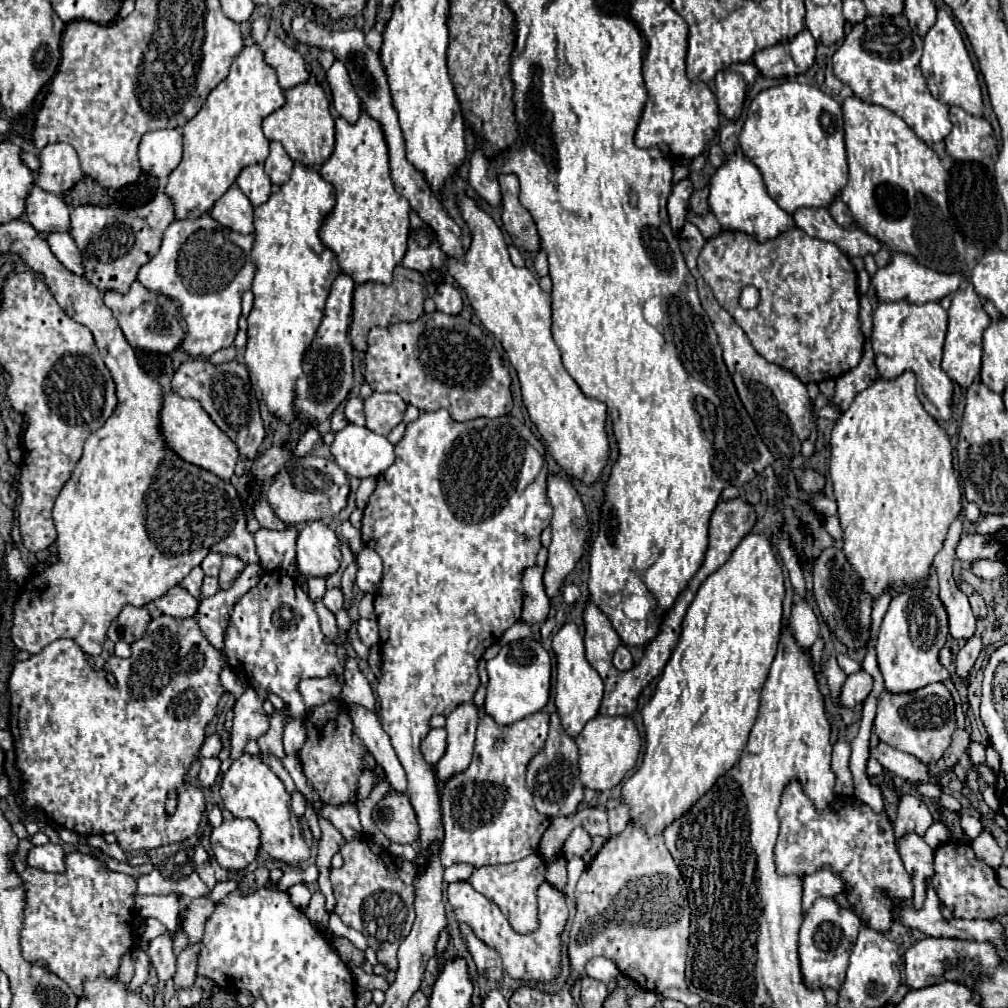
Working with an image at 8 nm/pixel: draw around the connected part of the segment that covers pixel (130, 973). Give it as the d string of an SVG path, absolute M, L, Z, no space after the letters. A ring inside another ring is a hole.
M126 955L126 957L122 959L120 969L118 969L118 979L120 979L124 985L128 985L132 977L134 977L134 965L132 965L132 957L130 957L130 955Z

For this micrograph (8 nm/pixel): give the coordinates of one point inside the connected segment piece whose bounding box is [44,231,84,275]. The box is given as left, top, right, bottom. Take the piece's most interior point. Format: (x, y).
(61, 243)

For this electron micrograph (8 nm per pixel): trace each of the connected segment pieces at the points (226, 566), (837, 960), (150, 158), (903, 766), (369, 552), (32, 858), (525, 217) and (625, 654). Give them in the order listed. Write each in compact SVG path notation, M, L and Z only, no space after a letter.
M226 555L222 561L222 567L220 567L220 577L218 577L220 589L228 589L234 583L234 579L240 575L240 571L244 571L244 567L246 567L246 563L240 557Z
M832 897L816 899L816 903L806 911L804 923L800 927L800 941L798 941L800 967L808 987L812 989L840 987L848 969L848 957L852 953L852 945L856 941L860 927L862 927L860 917L852 909L840 907Z
M160 129L144 133L138 147L140 167L154 177L168 177L182 159L182 133Z
M878 743L878 745L870 747L870 757L876 759L886 771L900 775L912 783L922 783L922 781L936 783L936 779L932 779L928 775L928 767L924 763L916 761L912 755L902 753L886 743Z
M364 547L356 555L356 565L358 565L356 585L360 587L360 591L376 593L378 587L380 587L380 579L382 579L382 559L380 559L380 555L374 549Z
M46 843L42 847L32 847L26 857L28 867L36 867L40 871L48 873L60 873L64 871L64 849L62 845Z
M500 175L500 189L502 189L502 223L510 233L514 245L526 251L538 251L540 239L536 231L536 223L528 209L524 209L518 201L520 185L516 175Z
M618 645L616 653L614 653L614 667L616 667L618 671L630 671L630 669L634 667L632 655L630 655L630 651L628 651L624 645Z

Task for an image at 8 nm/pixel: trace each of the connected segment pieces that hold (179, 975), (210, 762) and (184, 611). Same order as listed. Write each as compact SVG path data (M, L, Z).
M200 943L194 947L188 947L180 953L174 973L174 989L184 991L194 985L196 979L196 951L200 951Z
M202 757L200 759L200 785L212 787L216 783L216 777L220 773L220 759L218 757Z
M172 587L172 591L168 591L168 595L156 599L154 605L162 615L168 615L174 619L188 619L198 613L200 601L192 595L188 595L188 591L180 589L180 587Z

